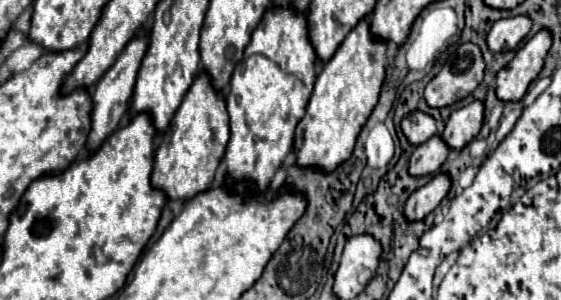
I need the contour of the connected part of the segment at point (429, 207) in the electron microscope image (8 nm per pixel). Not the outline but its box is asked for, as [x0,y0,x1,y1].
[405,173,451,221]

